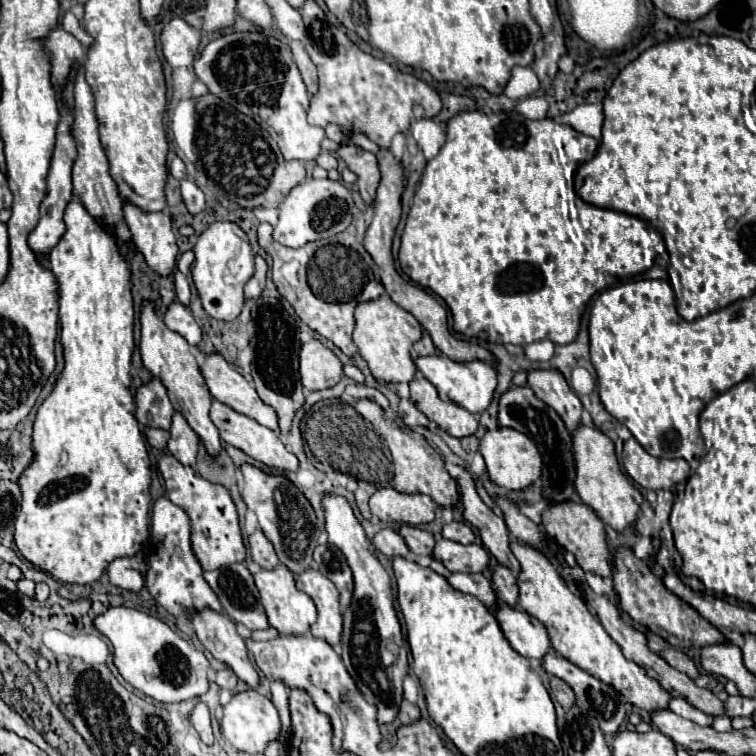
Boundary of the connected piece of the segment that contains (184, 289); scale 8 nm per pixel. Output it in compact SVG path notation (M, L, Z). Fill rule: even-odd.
M175 272L173 274L173 278L175 278L175 294L177 294L177 300L181 302L181 304L189 304L189 296L191 296L191 292L189 292L189 282L187 282L187 276L185 274L181 274L181 272Z

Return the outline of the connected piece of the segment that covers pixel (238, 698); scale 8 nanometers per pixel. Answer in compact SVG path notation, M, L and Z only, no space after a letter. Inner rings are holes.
M243 690L243 692L235 692L229 700L229 704L223 706L223 722L221 722L221 730L223 730L223 736L231 742L233 748L237 750L243 750L247 754L257 754L257 752L263 752L265 746L271 742L271 740L277 740L279 736L279 714L273 706L273 702L255 692L255 690Z

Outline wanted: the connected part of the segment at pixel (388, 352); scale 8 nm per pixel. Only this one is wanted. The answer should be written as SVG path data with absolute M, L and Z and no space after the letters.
M387 294L379 296L377 300L359 302L355 308L355 330L353 342L359 348L359 354L367 362L375 380L391 384L391 382L411 382L417 368L409 356L411 346L421 338L421 324L415 320L413 314L397 306Z

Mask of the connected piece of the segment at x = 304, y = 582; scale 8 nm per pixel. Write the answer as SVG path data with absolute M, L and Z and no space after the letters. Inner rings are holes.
M315 570L299 574L295 582L299 590L303 590L317 606L317 622L311 626L311 636L323 638L327 644L337 646L343 632L343 616L335 584Z

